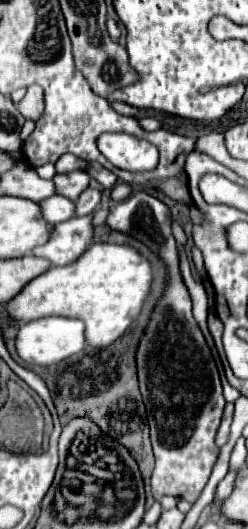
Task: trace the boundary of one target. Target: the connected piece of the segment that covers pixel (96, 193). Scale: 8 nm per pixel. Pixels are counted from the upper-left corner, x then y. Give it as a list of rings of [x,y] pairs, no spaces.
[[[85,189],[79,199],[77,199],[77,215],[85,215],[85,213],[93,213],[93,209],[99,205],[101,201],[101,191],[99,189]]]

